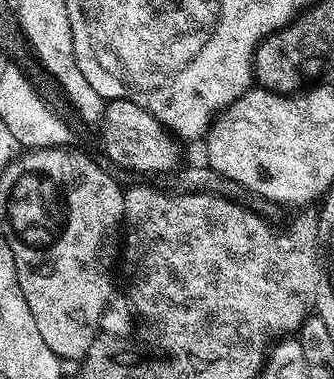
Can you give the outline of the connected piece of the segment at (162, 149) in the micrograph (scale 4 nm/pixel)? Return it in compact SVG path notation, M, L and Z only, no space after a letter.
M111 99L104 104L105 108L102 111L99 111L99 121L101 117L101 143L105 146L105 155L114 163L117 167L123 167L127 171L169 171L177 163L177 149L175 146L171 145L166 138L166 132L161 124L157 123L153 117L145 109L139 105L135 105L135 101L130 99Z

